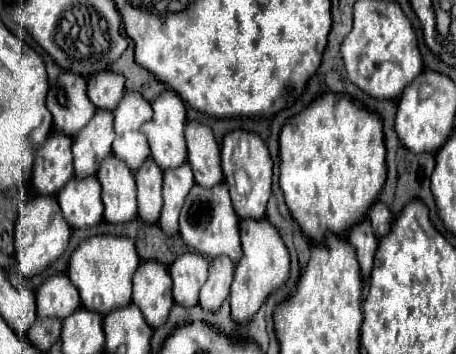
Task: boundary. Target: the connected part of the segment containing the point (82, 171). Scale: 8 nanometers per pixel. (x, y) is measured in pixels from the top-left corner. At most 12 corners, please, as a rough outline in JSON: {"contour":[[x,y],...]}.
{"contour":[[97,110],[73,136],[75,176],[111,154],[113,114]]}

